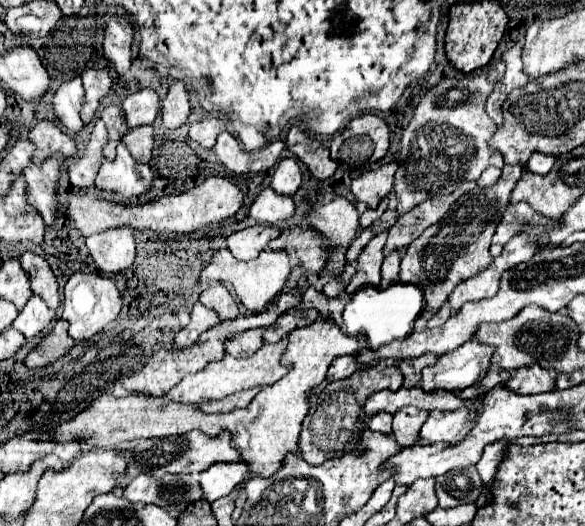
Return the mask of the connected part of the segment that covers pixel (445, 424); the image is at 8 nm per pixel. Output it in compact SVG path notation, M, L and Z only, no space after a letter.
M460 407L456 411L432 411L422 425L420 437L424 445L432 445L438 441L456 443L458 439L464 439L466 433L474 427L474 421L470 421L470 411Z

